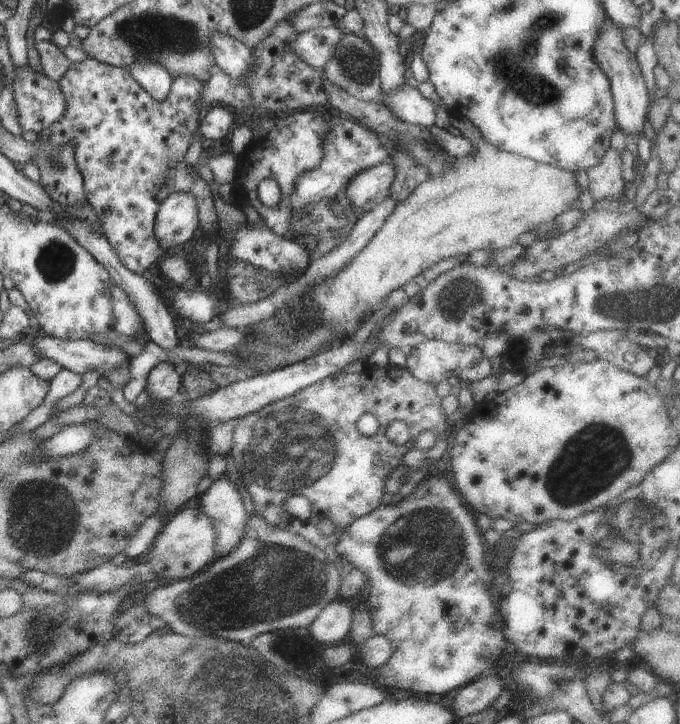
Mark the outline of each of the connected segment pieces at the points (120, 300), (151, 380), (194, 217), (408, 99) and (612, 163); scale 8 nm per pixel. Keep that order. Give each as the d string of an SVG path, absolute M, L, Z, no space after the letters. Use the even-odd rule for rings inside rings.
M116 286L112 289L112 292L112 328L118 332L118 334L124 334L124 336L134 336L141 328L145 330L143 320L138 312L135 312L135 306L130 300L130 297Z
M163 361L152 368L147 377L148 392L152 402L170 402L181 390L181 376L175 366Z
M183 192L168 195L156 213L154 232L164 253L187 247L196 233L200 232L195 198Z
M406 83L391 95L383 92L378 102L384 103L396 118L411 125L428 128L436 120L435 103L422 95L417 87Z
M610 148L601 156L600 162L587 168L589 176L589 190L596 201L610 196L624 194L624 178L622 177L621 154Z

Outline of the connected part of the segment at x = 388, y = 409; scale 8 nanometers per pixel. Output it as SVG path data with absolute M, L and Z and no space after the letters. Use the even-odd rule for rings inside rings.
M366 365L361 372L330 375L271 402L243 416L235 426L232 460L236 462L238 484L250 509L272 526L299 534L320 547L339 570L339 598L355 604L367 582L367 576L356 565L346 562L335 551L341 534L352 521L381 505L385 479L402 463L401 458L414 447L422 432L432 430L438 439L451 437L453 428L441 402L435 384L414 378L406 367ZM369 412L376 416L379 426L376 434L366 437L356 429L356 421ZM396 419L412 426L410 438L402 446L390 441L385 433L388 424ZM293 494L306 496L311 502L308 520L294 519L286 512L284 501ZM324 518L336 524L334 534L324 536L316 528Z

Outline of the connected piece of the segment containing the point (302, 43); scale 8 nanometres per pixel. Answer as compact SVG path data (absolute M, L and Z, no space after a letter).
M336 27L308 29L299 34L289 47L312 68L321 69L333 58L344 30Z

